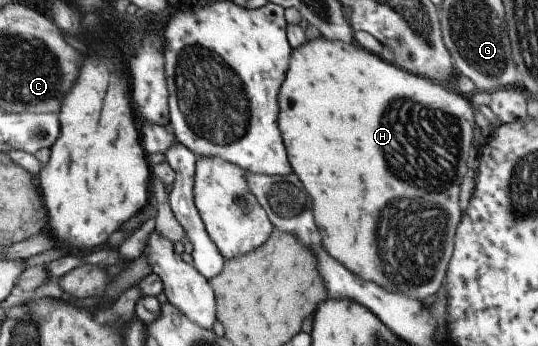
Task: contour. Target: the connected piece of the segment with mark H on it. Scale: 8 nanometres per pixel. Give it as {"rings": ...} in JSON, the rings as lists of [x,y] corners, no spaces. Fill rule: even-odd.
{"rings":[[[320,35],[290,52],[276,98],[276,124],[282,132],[288,162],[312,198],[314,224],[322,234],[324,250],[356,277],[416,300],[435,294],[443,285],[454,228],[461,217],[458,190],[468,168],[466,158],[475,125],[476,107],[468,99],[383,61],[354,43],[326,40]],[[414,180],[422,180],[424,186],[414,184]],[[406,206],[412,206],[412,218]]]}

